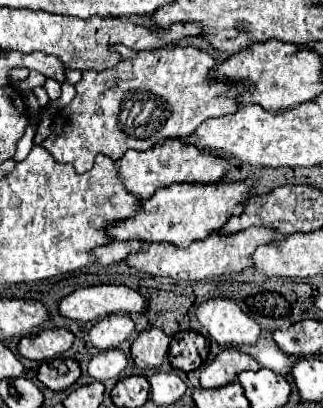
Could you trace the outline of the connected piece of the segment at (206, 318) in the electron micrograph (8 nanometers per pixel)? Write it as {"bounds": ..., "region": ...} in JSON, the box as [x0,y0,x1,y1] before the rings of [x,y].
{"bounds":[196,297,260,347],"region":[[[214,297],[196,309],[202,327],[224,347],[254,345],[260,335],[260,325],[250,319],[234,301]]]}

